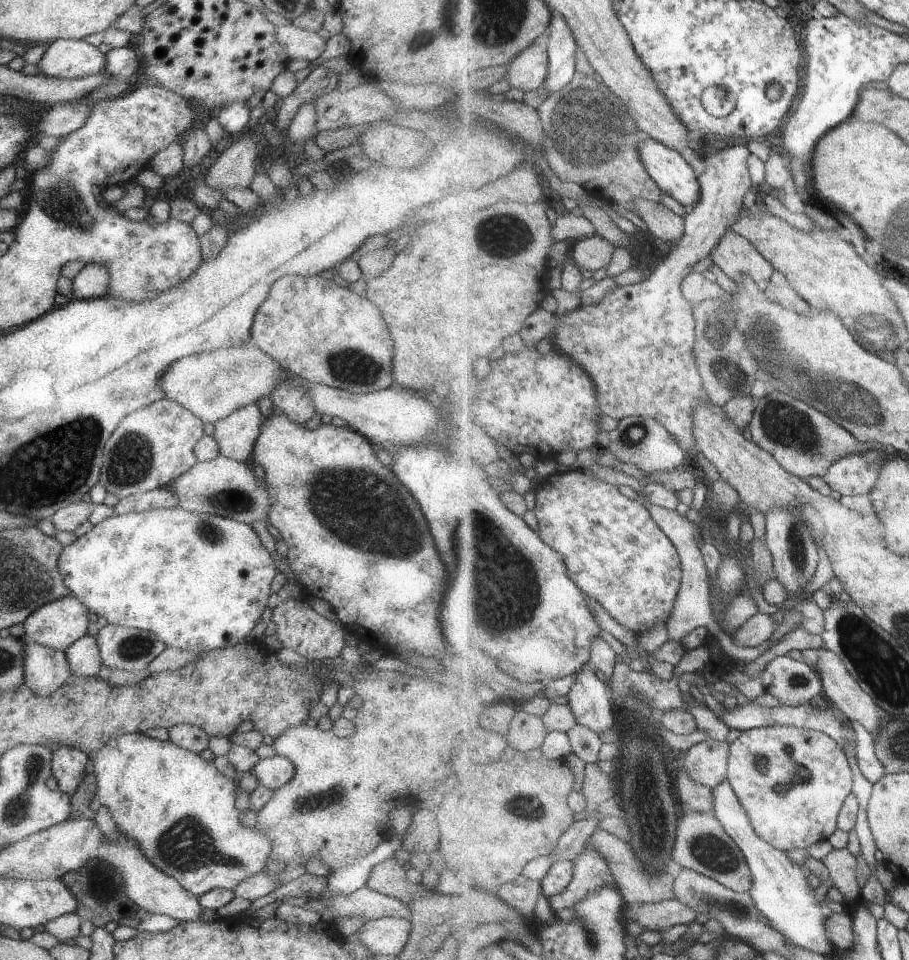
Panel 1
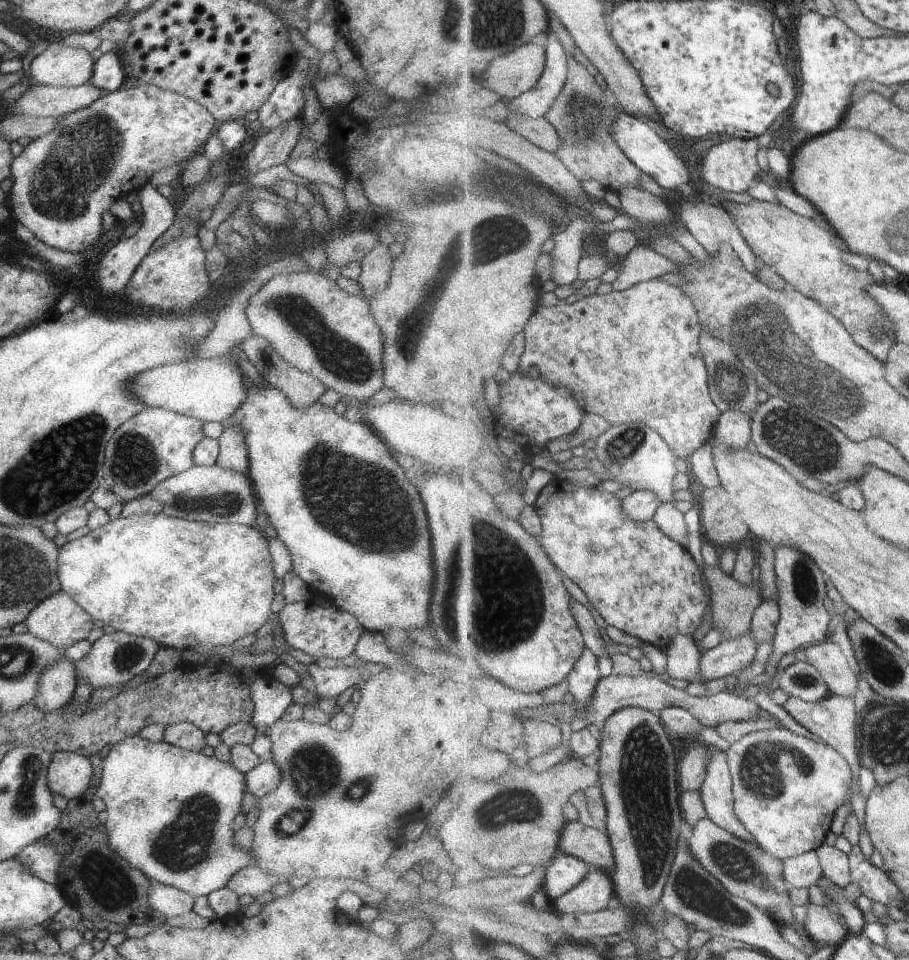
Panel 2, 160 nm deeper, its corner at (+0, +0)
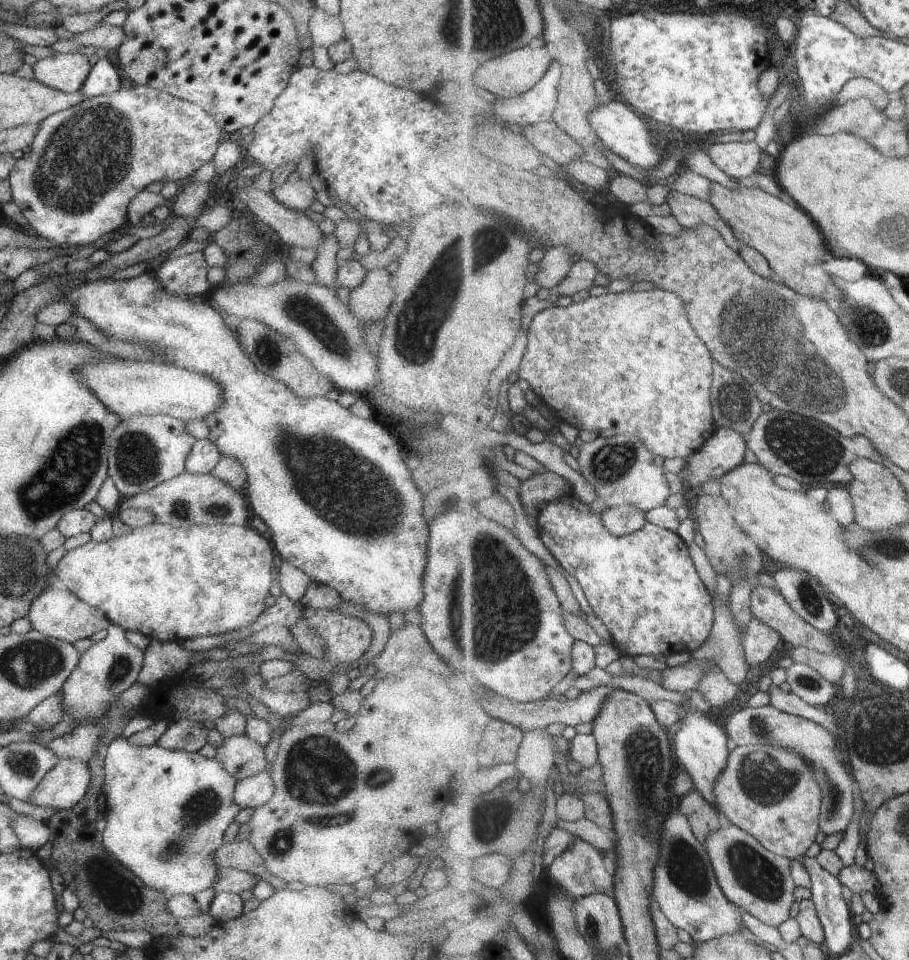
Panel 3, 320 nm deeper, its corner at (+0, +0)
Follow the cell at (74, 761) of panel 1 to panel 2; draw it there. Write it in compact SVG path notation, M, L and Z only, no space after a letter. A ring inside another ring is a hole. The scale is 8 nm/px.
M55 751L50 755L46 770L46 785L52 795L59 794L68 801L88 789L91 775L92 766L87 757Z

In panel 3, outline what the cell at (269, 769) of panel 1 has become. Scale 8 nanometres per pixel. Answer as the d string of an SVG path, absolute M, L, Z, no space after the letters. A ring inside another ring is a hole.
M263 769L256 775L238 780L232 794L233 802L240 808L254 809L267 802L274 793L270 771Z

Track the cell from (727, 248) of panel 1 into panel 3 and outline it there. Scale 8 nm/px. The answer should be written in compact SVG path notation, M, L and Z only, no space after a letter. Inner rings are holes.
M672 188L666 197L666 202L683 228L690 229L701 225L712 226L723 235L723 238L733 250L740 252L741 240L708 200L703 200Z

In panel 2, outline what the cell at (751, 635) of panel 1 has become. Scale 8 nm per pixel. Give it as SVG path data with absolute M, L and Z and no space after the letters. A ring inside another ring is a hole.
M749 633L741 640L719 644L702 653L700 662L700 680L715 680L739 672L757 661L759 653L755 641Z

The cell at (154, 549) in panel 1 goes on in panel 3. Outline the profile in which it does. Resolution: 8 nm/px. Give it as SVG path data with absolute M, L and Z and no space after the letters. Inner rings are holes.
M149 523L135 527L125 536L85 544L68 550L54 572L56 584L100 610L108 621L124 631L140 632L161 642L181 642L199 635L221 634L253 622L265 608L275 551L267 535L241 525L191 525L174 527Z

